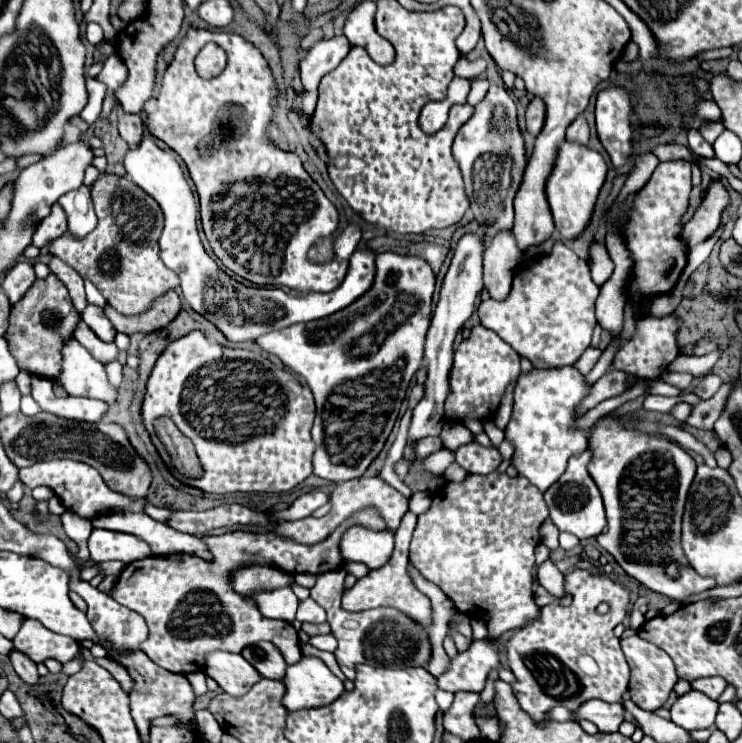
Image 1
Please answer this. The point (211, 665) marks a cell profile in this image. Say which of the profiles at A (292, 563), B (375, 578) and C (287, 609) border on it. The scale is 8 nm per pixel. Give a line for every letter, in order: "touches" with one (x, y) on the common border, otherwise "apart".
A: touches (217, 650)
B: apart
C: apart

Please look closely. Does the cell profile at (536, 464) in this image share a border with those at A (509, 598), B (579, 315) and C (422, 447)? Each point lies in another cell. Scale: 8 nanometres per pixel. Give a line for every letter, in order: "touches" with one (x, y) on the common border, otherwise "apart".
A: touches (530, 482)
B: touches (554, 367)
C: apart

